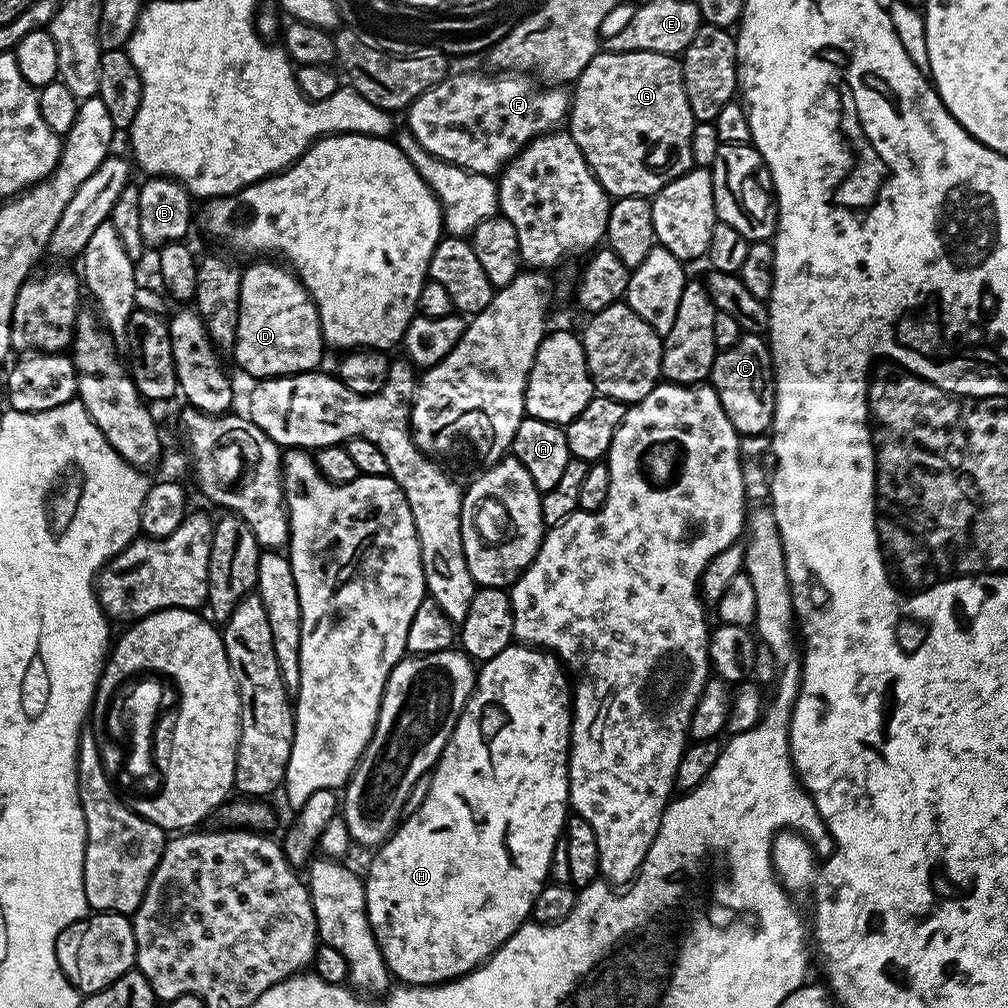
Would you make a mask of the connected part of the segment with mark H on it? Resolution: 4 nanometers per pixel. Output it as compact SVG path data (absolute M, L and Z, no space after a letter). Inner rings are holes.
M513 642L506 650L502 650L502 654L494 654L494 658L479 665L470 698L464 704L462 714L436 761L436 767L430 773L432 781L426 794L426 802L422 802L418 810L407 813L396 825L395 832L375 849L376 857L373 858L368 876L364 880L366 910L372 933L382 950L382 958L389 972L401 985L447 984L449 980L456 980L467 972L473 972L492 957L531 917L534 898L538 898L549 879L554 846L562 839L564 822L570 815L568 750L572 747L572 693L569 673L562 667L555 652Z

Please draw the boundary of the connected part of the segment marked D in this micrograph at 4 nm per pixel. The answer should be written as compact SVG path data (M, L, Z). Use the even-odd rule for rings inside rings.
M260 258L257 264L252 264L249 268L245 267L241 271L242 290L240 291L240 305L238 306L238 338L236 339L236 347L234 349L234 357L236 356L236 364L244 372L249 372L250 375L256 376L252 378L267 378L269 376L292 376L296 372L315 372L321 367L320 359L326 353L326 345L324 343L324 335L320 329L320 315L316 309L316 304L312 301L304 285L300 283L300 279L296 273L289 270L283 263L271 264L271 259Z

